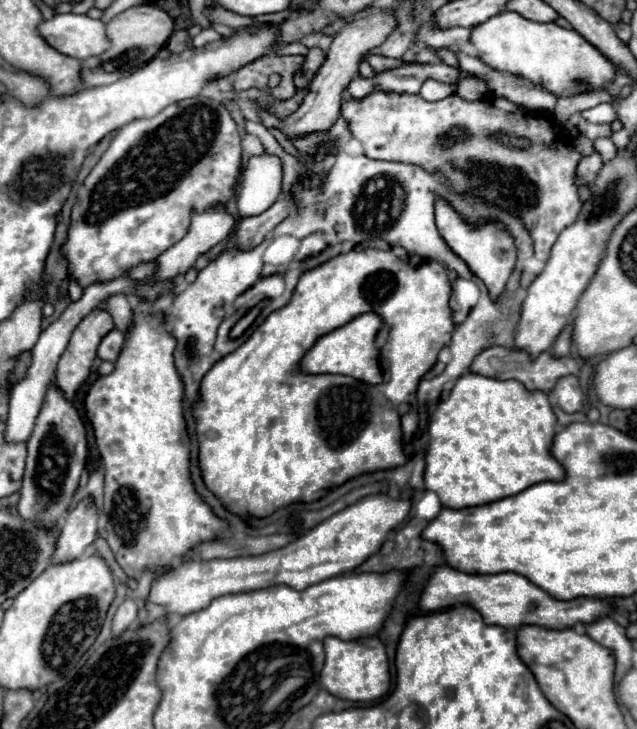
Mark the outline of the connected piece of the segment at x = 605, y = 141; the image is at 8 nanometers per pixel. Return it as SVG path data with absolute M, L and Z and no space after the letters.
M596 138L594 140L594 148L602 154L604 162L608 162L612 156L616 156L616 146L612 144L610 138Z

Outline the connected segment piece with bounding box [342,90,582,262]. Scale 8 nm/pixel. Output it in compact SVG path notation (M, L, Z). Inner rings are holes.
M374 90L360 102L344 100L342 116L350 122L350 132L362 142L368 158L416 164L430 174L440 172L454 192L482 198L520 218L534 240L534 256L542 262L548 260L556 236L580 214L576 166L582 154L554 130L546 114L530 112L506 98L492 98L490 104L488 100L468 102L452 94L440 102L426 102L420 94ZM454 128L464 130L466 138L450 146L442 144ZM498 134L524 138L530 146L510 146Z

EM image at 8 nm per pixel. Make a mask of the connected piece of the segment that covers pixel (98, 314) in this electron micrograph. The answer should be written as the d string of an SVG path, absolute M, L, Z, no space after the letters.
M96 308L92 310L72 332L72 338L58 362L56 370L56 384L64 396L74 398L76 390L90 374L90 366L96 358L96 348L100 340L114 328L112 316L106 310Z

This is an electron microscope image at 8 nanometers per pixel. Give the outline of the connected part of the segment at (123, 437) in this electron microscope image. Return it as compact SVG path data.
M150 260L150 262L140 262L136 264L134 268L126 270L124 276L128 276L130 280L134 280L138 286L134 288L134 296L138 300L138 304L144 304L148 306L150 310L134 310L134 316L132 316L132 326L126 330L124 334L124 346L114 362L114 372L108 374L108 376L100 376L94 386L90 388L88 396L86 396L86 412L88 412L88 418L94 426L94 434L96 434L96 442L98 442L98 448L100 448L100 454L102 454L102 462L104 462L104 468L106 468L106 488L104 488L104 508L106 508L106 514L108 514L108 544L114 552L114 558L118 560L118 564L122 566L122 570L128 574L128 576L136 576L140 572L156 572L158 568L172 568L172 562L176 558L184 558L188 552L192 552L200 542L208 542L208 540L216 540L220 538L224 532L230 530L230 522L228 520L222 520L218 518L212 508L202 500L202 496L194 490L194 482L192 482L192 474L190 474L190 438L188 438L188 432L186 432L186 420L184 420L184 410L182 410L182 402L184 402L184 382L174 366L174 348L176 348L176 338L166 330L166 324L164 324L164 316L160 312L154 312L154 304L158 298L162 296L172 296L172 288L174 288L174 282L172 280L154 280L154 272L156 272L156 260Z

